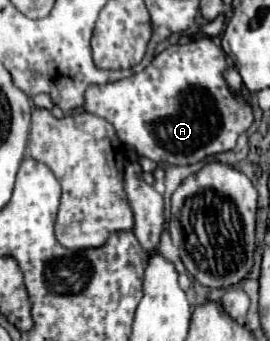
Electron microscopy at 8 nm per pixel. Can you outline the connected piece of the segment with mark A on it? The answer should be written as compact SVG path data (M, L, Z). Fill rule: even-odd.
M199 37L199 39L193 39L191 43L187 45L171 45L167 47L165 51L161 51L159 55L155 55L155 59L151 61L151 65L147 65L143 71L127 77L127 79L121 79L117 83L105 83L105 87L89 87L89 91L85 91L85 103L83 103L83 109L91 115L99 115L103 119L107 119L115 131L117 131L117 137L119 141L127 147L127 149L135 149L141 157L147 157L159 165L191 165L191 163L199 163L203 161L205 157L209 155L215 155L215 153L223 153L223 151L229 151L235 147L237 139L241 133L245 133L251 123L253 123L253 109L249 105L249 101L241 95L241 93L233 93L223 77L225 73L225 67L227 67L227 57L223 53L221 47L217 47L209 37Z

